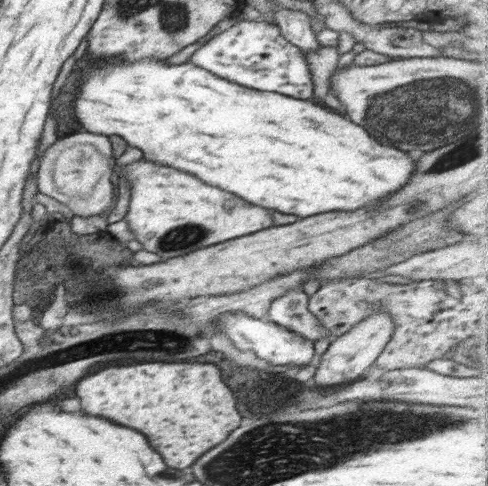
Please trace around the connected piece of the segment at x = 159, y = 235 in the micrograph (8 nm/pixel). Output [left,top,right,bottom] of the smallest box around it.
[115,160,272,261]

